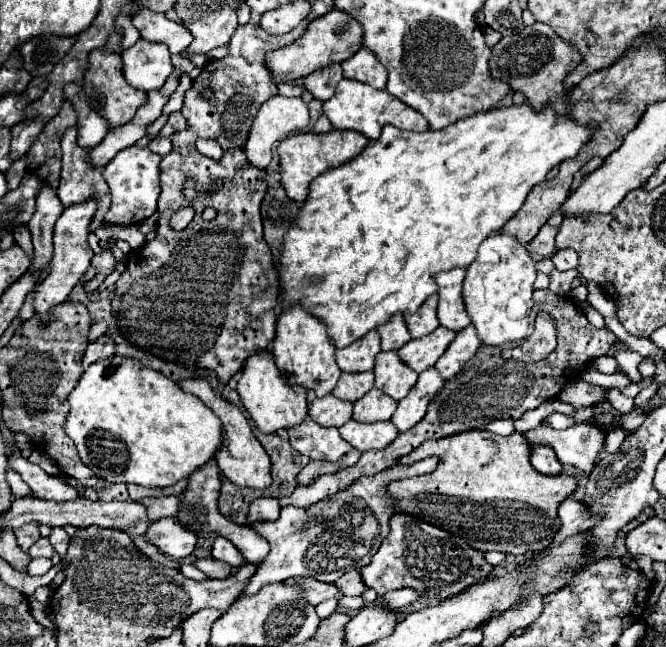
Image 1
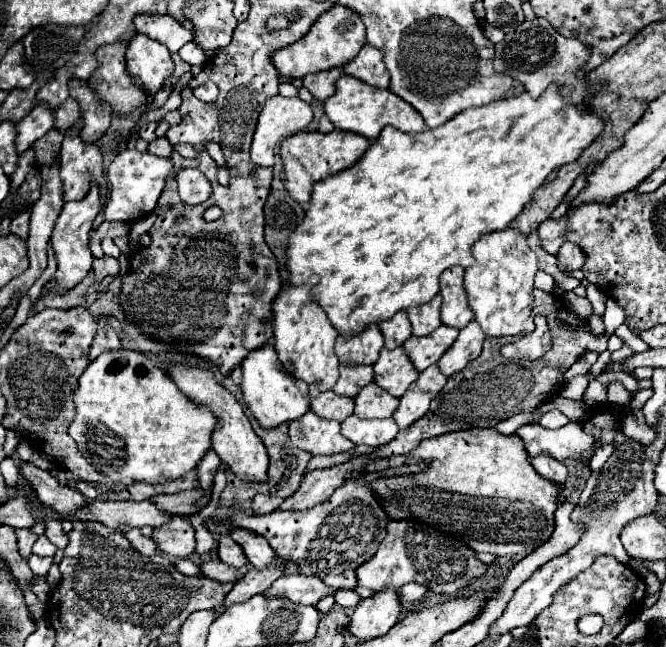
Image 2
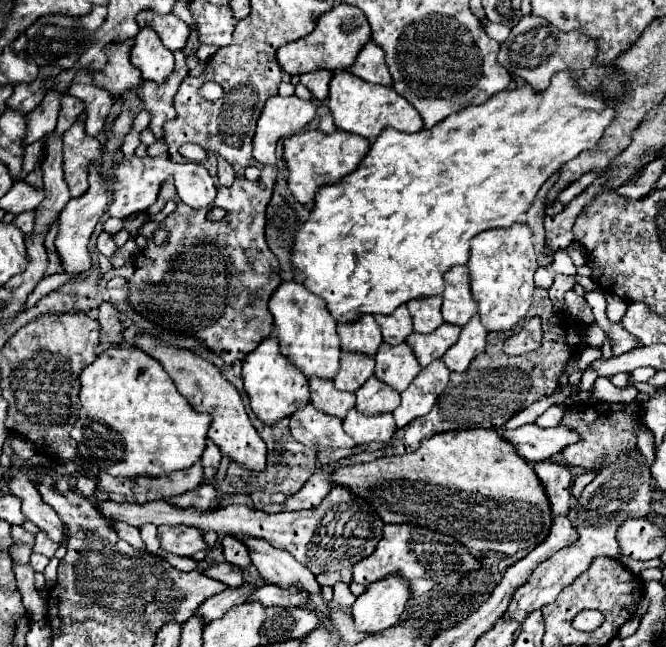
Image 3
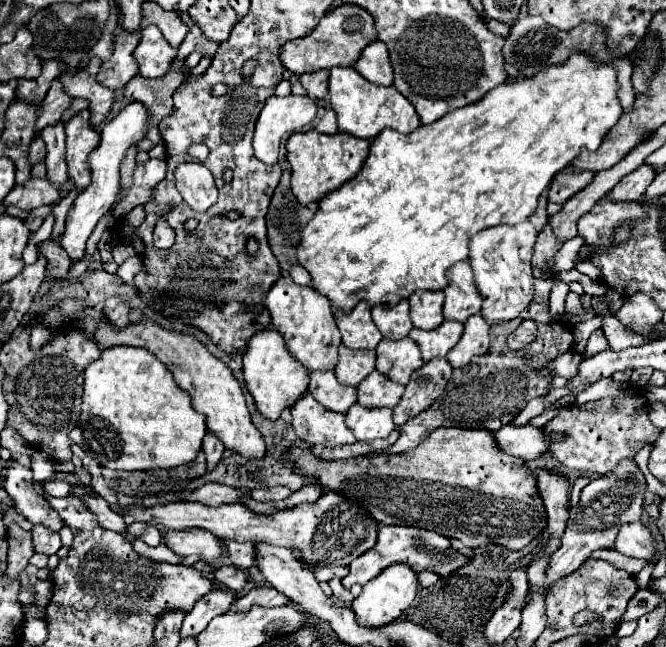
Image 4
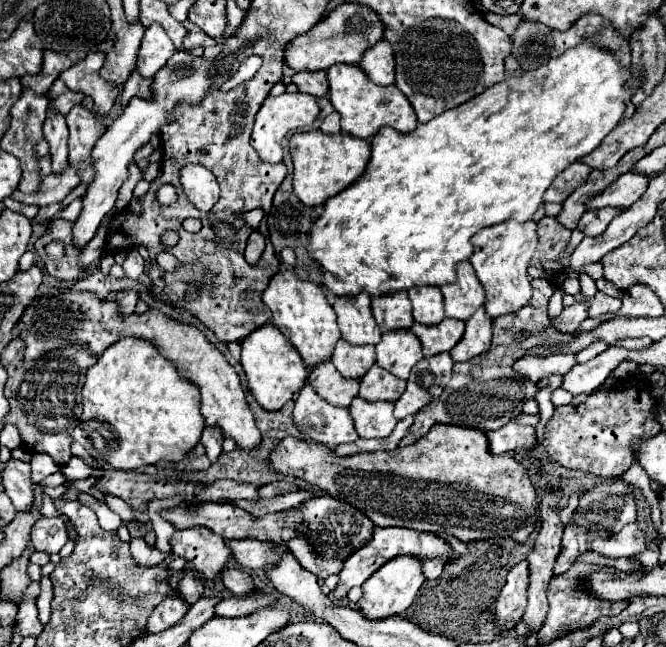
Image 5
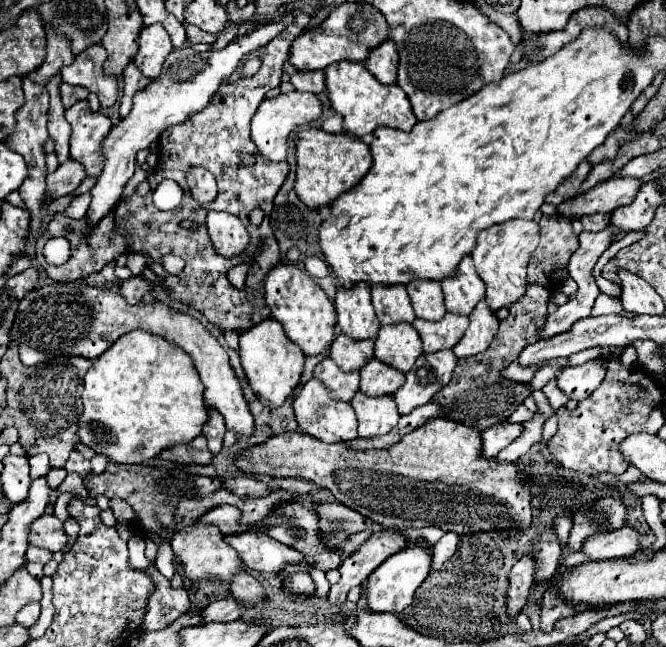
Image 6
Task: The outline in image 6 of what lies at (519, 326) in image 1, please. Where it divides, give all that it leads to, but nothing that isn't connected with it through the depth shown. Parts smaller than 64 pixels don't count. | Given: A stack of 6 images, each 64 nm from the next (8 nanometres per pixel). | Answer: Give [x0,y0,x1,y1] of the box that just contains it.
[472,220,540,310]

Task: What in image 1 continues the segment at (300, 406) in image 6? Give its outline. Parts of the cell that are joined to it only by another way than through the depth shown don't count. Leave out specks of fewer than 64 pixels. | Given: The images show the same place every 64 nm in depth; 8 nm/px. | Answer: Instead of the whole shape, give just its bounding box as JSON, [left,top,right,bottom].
[288,416,352,460]

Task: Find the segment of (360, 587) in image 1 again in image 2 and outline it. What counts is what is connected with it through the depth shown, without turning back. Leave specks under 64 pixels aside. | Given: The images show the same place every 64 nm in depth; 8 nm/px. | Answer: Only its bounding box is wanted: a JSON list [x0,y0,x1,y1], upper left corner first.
[322,570,356,590]

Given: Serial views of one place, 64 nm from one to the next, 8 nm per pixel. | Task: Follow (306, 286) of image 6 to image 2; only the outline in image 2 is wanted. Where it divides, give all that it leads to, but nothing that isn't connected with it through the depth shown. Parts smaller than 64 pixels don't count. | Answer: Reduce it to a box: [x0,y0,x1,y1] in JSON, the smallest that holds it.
[272,284,338,390]

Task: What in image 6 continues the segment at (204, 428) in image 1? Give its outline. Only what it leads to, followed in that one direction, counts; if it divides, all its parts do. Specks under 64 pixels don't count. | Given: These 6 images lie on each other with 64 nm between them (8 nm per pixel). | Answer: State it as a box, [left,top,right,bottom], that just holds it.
[80,330,208,464]

